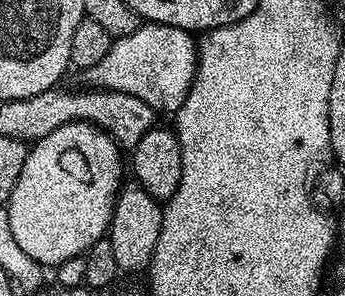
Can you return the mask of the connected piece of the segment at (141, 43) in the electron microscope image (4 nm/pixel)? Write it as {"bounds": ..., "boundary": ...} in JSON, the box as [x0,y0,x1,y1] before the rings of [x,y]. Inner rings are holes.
{"bounds":[86,23,198,115],"boundary":[[[144,23],[130,35],[113,40],[102,63],[86,70],[87,84],[98,89],[129,93],[161,114],[172,115],[182,107],[192,80],[196,78],[197,60],[198,41],[189,30]]]}

